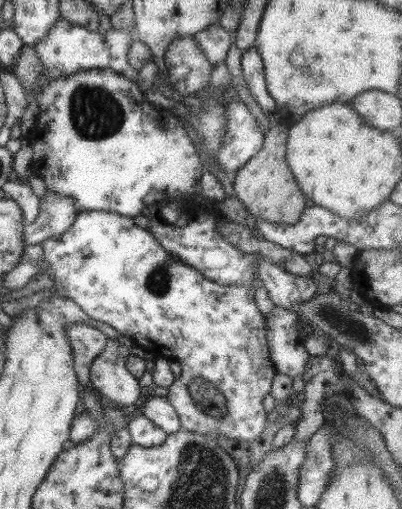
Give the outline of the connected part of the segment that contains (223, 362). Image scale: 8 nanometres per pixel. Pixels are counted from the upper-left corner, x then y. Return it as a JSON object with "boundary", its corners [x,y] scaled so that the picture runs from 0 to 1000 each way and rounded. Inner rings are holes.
{"boundary":[[[266,415],[192,418],[184,438],[164,454],[142,468],[107,470],[97,481],[104,509],[119,517],[114,536],[137,552],[129,562],[134,574],[192,595],[219,623],[274,639],[306,662],[321,662],[338,680],[376,686],[386,699],[448,715],[448,737],[418,760],[410,782],[435,804],[450,843],[532,862],[552,857],[602,872],[622,870],[652,853],[662,809],[649,788],[669,772],[687,729],[659,668],[662,627],[632,595],[632,566],[552,560],[512,548],[483,527],[420,507],[368,450],[338,444],[328,428]],[[480,741],[520,749],[557,778],[557,821],[537,825],[520,819],[483,794],[463,764],[463,754]]]}

